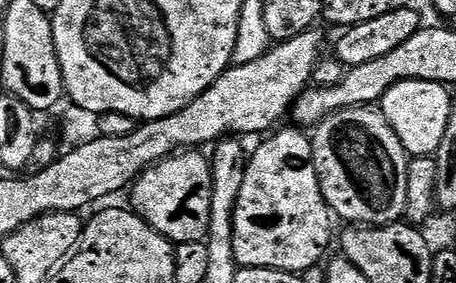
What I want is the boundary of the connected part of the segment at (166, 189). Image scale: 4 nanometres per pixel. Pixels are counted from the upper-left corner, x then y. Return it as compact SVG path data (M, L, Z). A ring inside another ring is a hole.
M199 149L182 150L164 158L149 170L144 171L130 187L131 209L149 222L158 233L173 244L182 242L202 242L207 239L210 228L210 200L212 199L212 164L203 158Z

